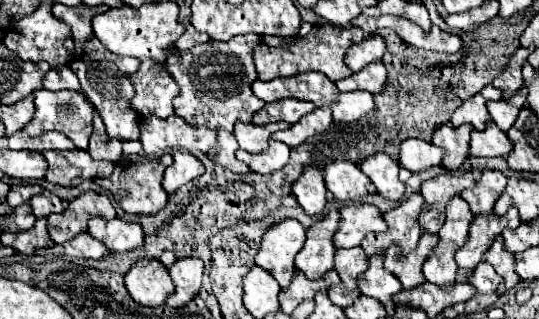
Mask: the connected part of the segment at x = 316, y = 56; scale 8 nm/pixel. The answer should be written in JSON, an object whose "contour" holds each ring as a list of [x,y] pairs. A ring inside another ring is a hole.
{"contour":[[[321,24],[321,26],[313,26],[311,32],[307,36],[303,36],[299,42],[291,44],[291,46],[281,46],[281,48],[271,48],[271,46],[259,46],[253,52],[253,60],[257,66],[257,74],[261,80],[275,80],[275,78],[289,78],[289,76],[297,76],[309,70],[315,72],[323,72],[325,76],[329,76],[329,80],[337,82],[343,78],[349,78],[353,72],[345,66],[343,62],[343,54],[349,46],[361,42],[365,38],[365,32],[361,28],[337,28],[331,24]]]}

